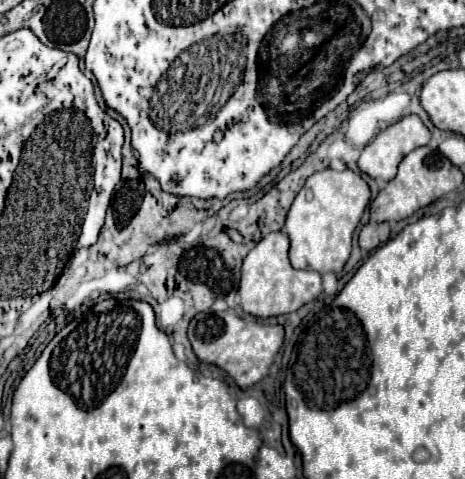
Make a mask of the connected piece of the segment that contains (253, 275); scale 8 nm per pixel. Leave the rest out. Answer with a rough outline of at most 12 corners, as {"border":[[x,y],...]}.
{"border":[[270,232],[244,258],[240,306],[256,318],[298,310],[322,276],[296,270],[288,236]]}

